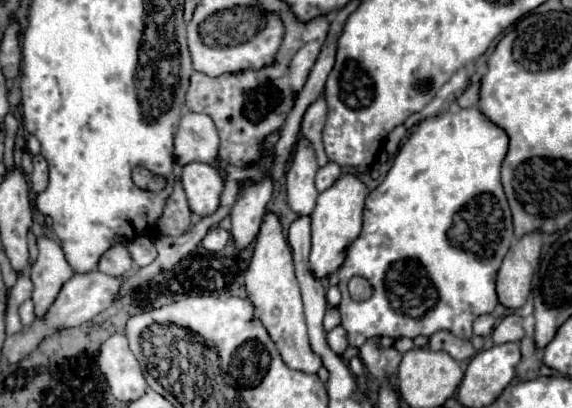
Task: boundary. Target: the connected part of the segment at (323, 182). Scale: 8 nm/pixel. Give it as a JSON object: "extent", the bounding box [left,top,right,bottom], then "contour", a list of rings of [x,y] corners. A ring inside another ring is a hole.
{"extent":[315,161,341,193],"contour":[[[329,161],[329,163],[327,163],[325,167],[321,167],[321,169],[317,171],[317,175],[315,175],[317,191],[321,193],[321,191],[325,191],[327,187],[331,187],[331,185],[337,181],[337,177],[339,177],[339,175],[341,175],[341,167]]]}

